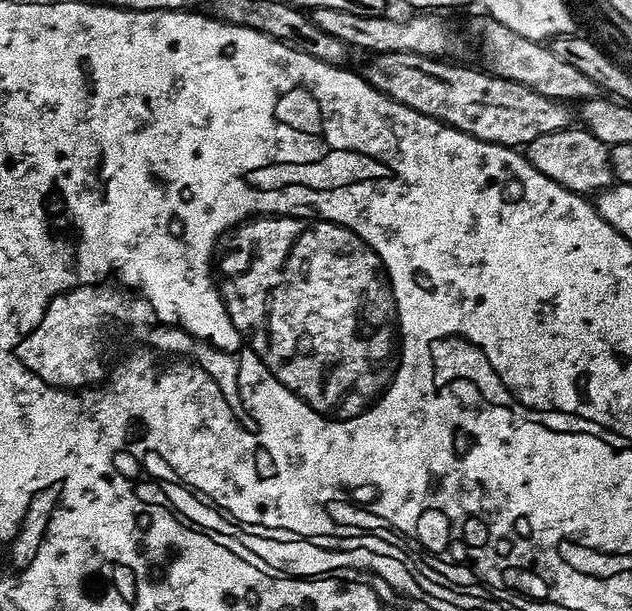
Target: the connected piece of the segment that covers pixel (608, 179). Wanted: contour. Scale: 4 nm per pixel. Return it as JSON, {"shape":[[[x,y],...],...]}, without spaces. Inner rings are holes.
{"shape":[[[570,125],[561,131],[535,137],[535,141],[527,145],[527,158],[531,165],[535,165],[535,169],[539,169],[539,173],[543,173],[543,177],[551,177],[551,181],[576,191],[579,195],[588,196],[612,187],[615,182],[609,156],[610,148],[603,141],[599,141],[599,137],[576,126]]]}

